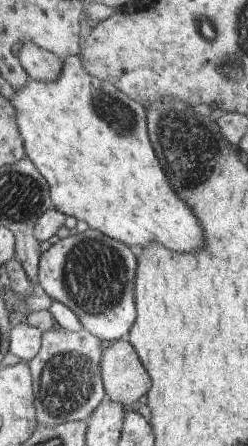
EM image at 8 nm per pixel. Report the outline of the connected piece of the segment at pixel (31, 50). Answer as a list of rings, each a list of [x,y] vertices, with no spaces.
[[[33,41],[23,43],[18,56],[32,79],[51,82],[62,73],[64,60]]]

